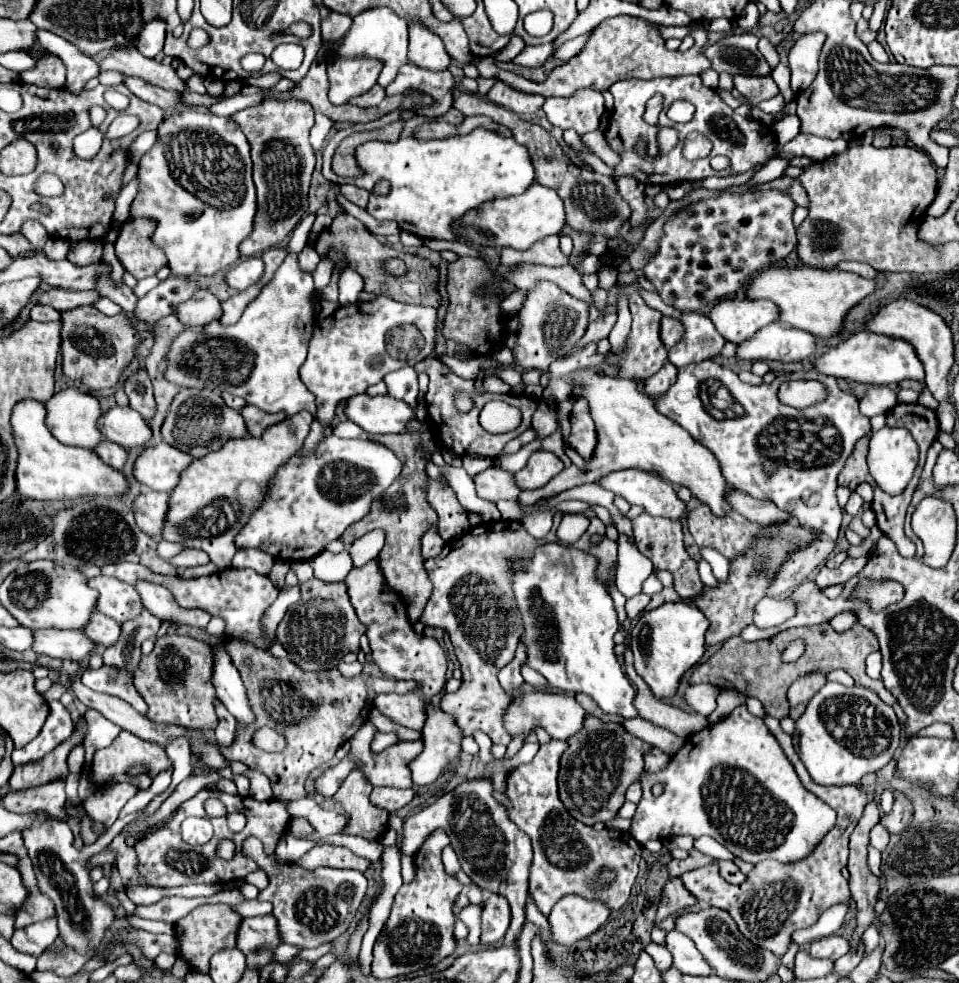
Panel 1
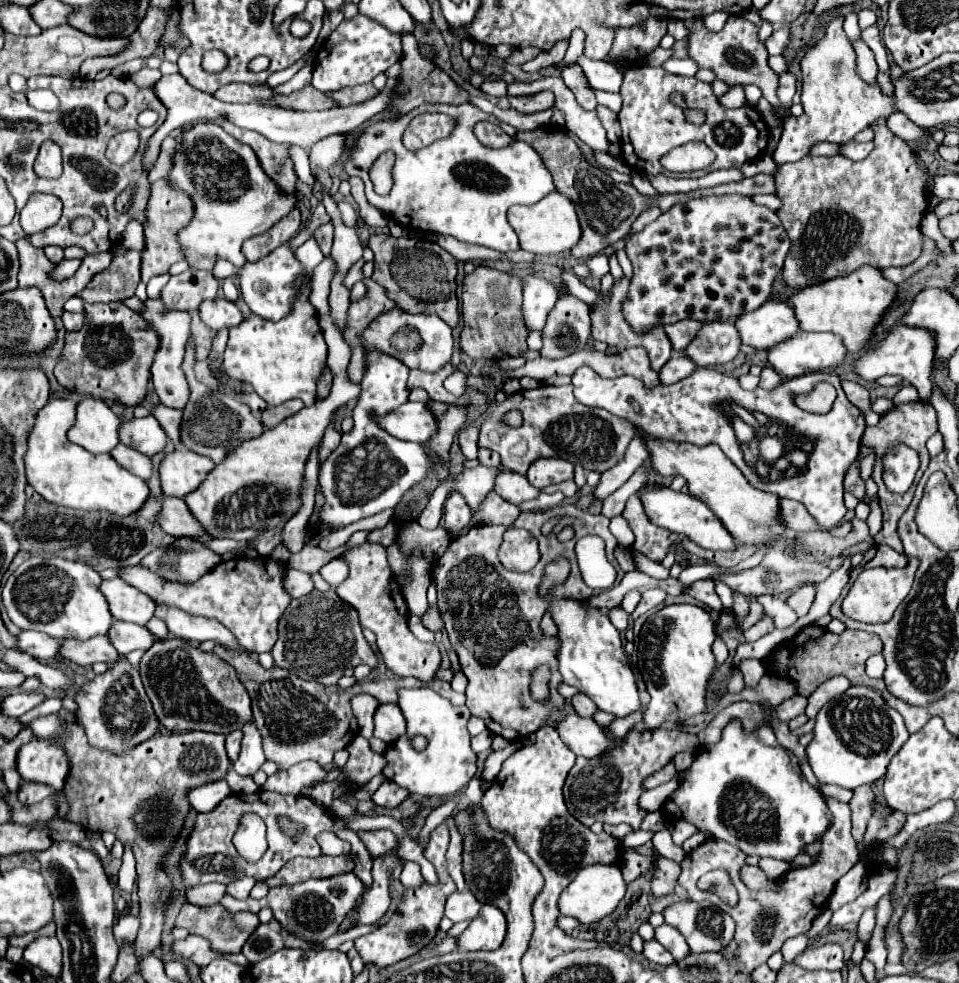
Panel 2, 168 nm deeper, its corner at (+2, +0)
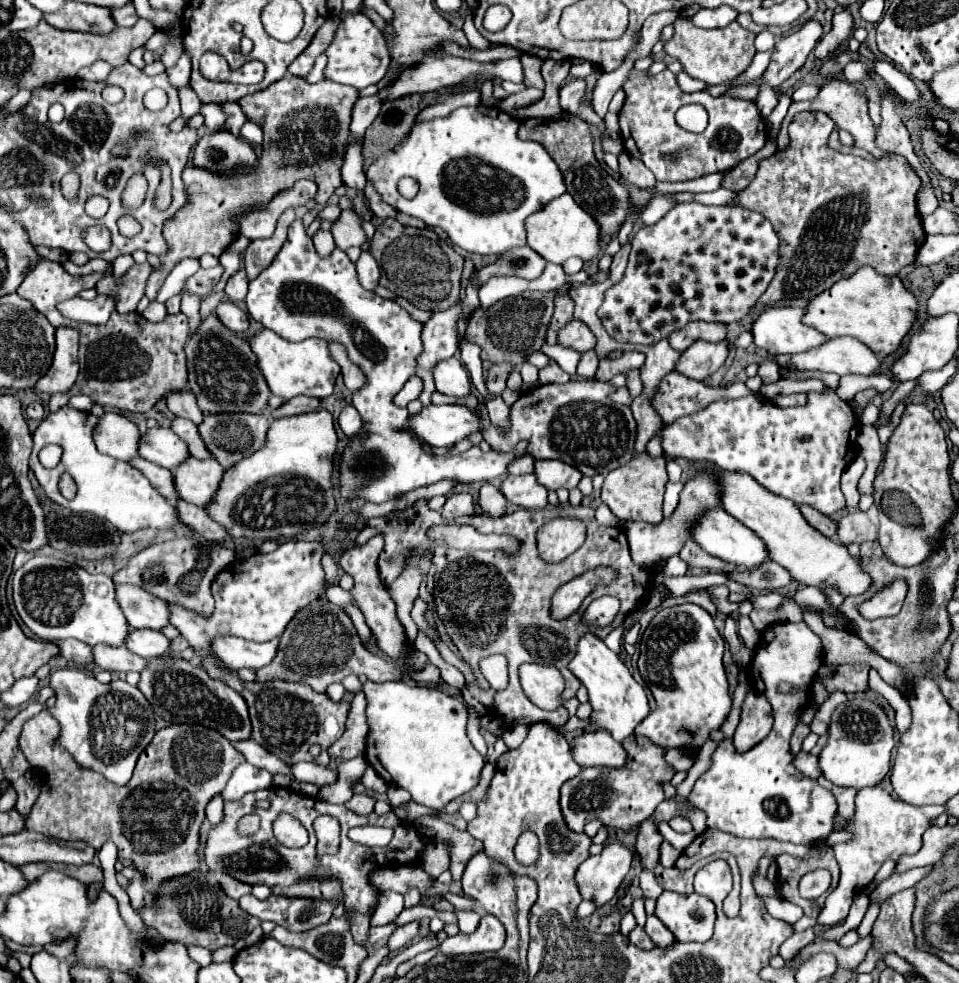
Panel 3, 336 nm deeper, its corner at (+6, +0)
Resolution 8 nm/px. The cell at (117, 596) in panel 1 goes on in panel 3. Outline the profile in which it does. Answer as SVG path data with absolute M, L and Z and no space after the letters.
M115 585L115 601L131 629L161 629L169 623L167 603L135 585Z

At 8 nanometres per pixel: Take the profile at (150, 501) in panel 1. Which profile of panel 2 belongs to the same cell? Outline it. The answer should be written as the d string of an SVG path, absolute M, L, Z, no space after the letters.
M165 497L163 511L159 513L159 525L175 537L199 537L205 533L201 523L197 523L191 511L187 511L187 503L179 497Z

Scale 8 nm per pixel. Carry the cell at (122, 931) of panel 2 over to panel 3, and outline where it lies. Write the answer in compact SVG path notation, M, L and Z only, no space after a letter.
M135 875L135 877L129 881L129 885L127 885L127 895L129 895L129 899L131 899L131 907L135 909L135 913L141 913L141 909L145 907L145 897L147 897L143 879L139 879L139 877Z

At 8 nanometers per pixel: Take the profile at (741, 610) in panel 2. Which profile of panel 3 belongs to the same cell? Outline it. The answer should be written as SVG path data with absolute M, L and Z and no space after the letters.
M737 615L737 627L739 627L739 637L743 639L745 647L753 651L757 647L757 641L759 639L755 637L755 627L753 627L751 619L745 617L745 615Z

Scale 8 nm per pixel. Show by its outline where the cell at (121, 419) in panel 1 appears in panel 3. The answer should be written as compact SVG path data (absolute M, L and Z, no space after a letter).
M151 427L139 439L139 455L165 469L175 469L183 459L189 457L187 445L165 427Z

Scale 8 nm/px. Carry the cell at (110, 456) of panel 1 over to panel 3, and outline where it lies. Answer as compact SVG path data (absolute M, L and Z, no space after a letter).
M141 457L137 459L131 459L129 465L133 465L135 469L139 469L151 483L153 487L167 499L177 499L177 493L175 493L175 487L173 487L173 473L169 469L163 469L159 465L153 465L151 461L145 461Z

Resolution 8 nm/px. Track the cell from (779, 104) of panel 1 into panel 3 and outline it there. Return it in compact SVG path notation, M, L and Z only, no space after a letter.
M677 73L677 79L679 79L679 85L685 89L685 91L701 91L701 89L707 89L707 83L701 81L701 79L695 79L687 73Z

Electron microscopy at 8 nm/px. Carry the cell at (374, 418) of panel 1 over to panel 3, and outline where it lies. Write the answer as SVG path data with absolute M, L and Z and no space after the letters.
M427 405L407 419L409 431L433 449L447 449L481 429L481 417L463 405Z

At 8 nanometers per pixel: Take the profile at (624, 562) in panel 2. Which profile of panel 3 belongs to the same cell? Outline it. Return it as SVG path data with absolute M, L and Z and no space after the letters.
M699 471L691 481L685 483L683 491L681 491L681 499L679 499L679 505L673 513L671 519L663 519L659 523L659 527L651 527L649 523L625 523L623 529L625 529L625 535L627 535L627 541L629 541L629 549L631 549L631 557L633 561L639 565L639 567L645 567L645 569L655 569L659 567L661 563L665 563L669 557L677 555L679 549L683 547L685 539L689 535L689 527L691 523L707 509L707 507L715 507L719 505L719 485L717 485L717 479L715 475L711 473L705 473L705 471Z

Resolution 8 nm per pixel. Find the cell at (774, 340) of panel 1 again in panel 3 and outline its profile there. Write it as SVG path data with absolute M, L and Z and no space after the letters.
M835 337L823 345L795 355L781 355L781 365L797 371L821 371L837 375L873 375L881 359L853 337Z

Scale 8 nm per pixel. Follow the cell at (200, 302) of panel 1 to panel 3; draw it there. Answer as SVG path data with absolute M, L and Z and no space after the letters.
M227 299L217 305L215 315L217 315L217 319L219 319L227 329L231 329L233 333L243 333L243 331L249 327L249 317L247 317L247 313L245 313L239 305L235 305L235 303L227 301Z

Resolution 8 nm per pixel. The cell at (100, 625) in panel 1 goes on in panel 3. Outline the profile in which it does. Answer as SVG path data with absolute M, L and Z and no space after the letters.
M131 629L125 637L125 647L135 655L151 659L155 655L163 655L169 651L169 639L159 631Z

